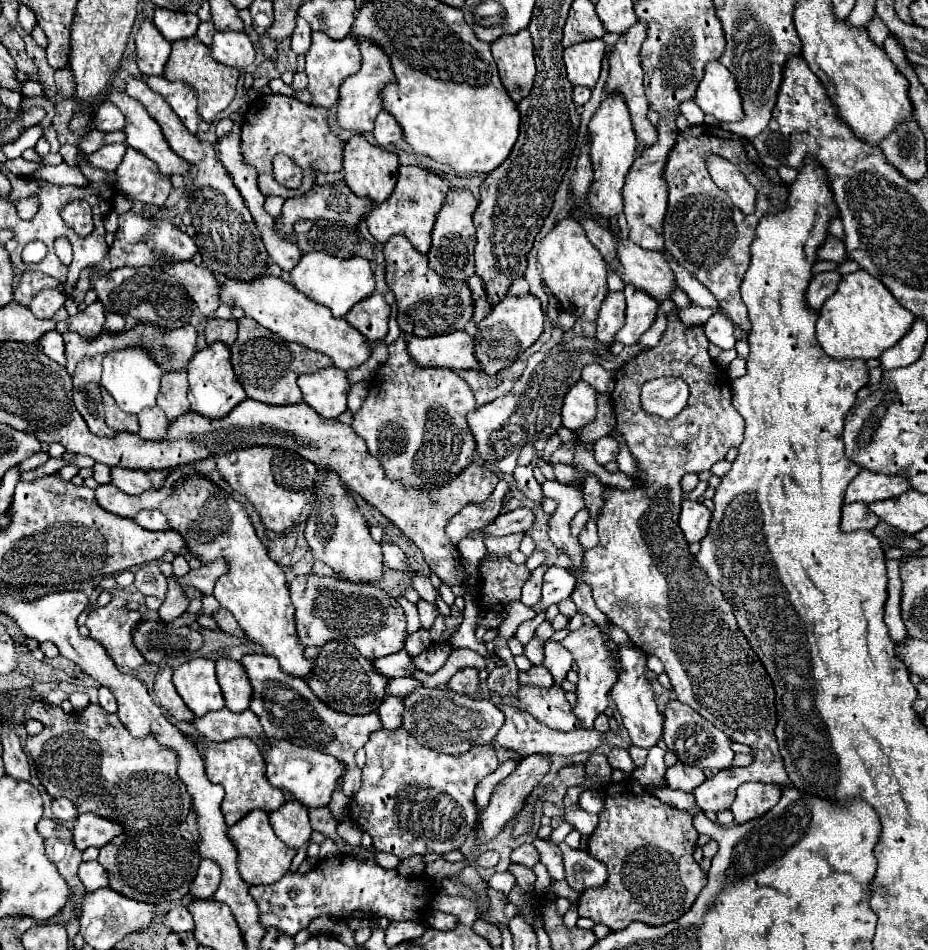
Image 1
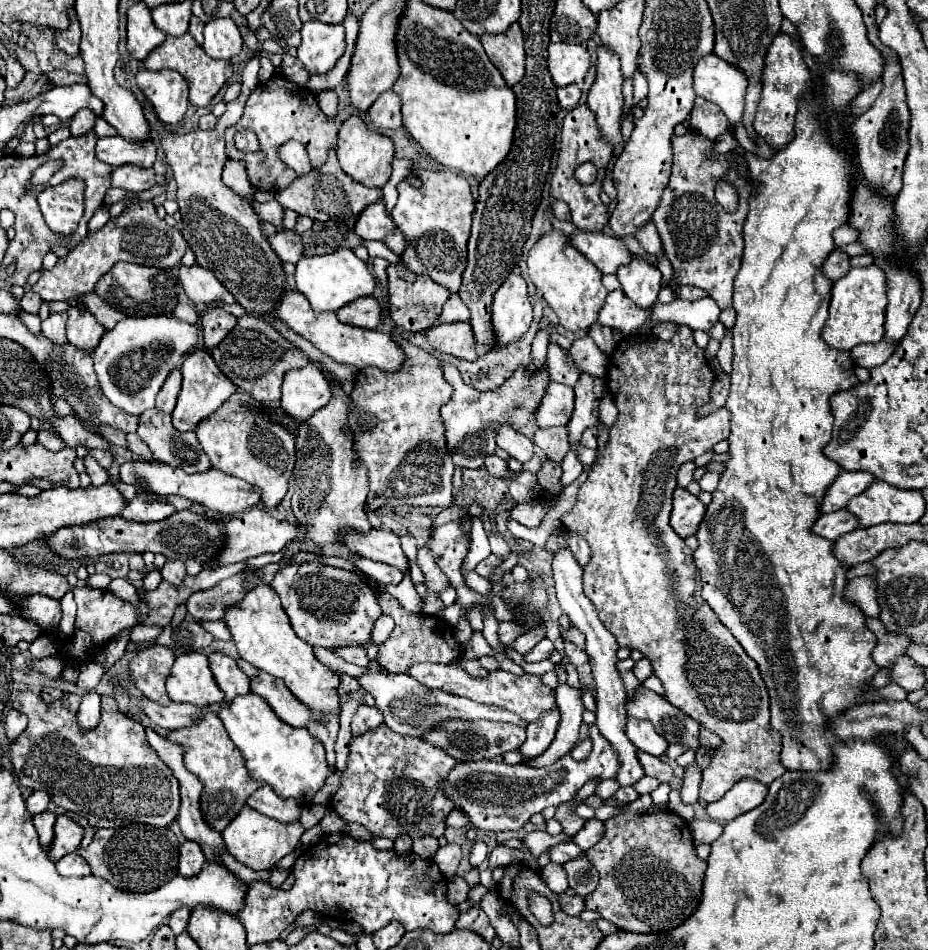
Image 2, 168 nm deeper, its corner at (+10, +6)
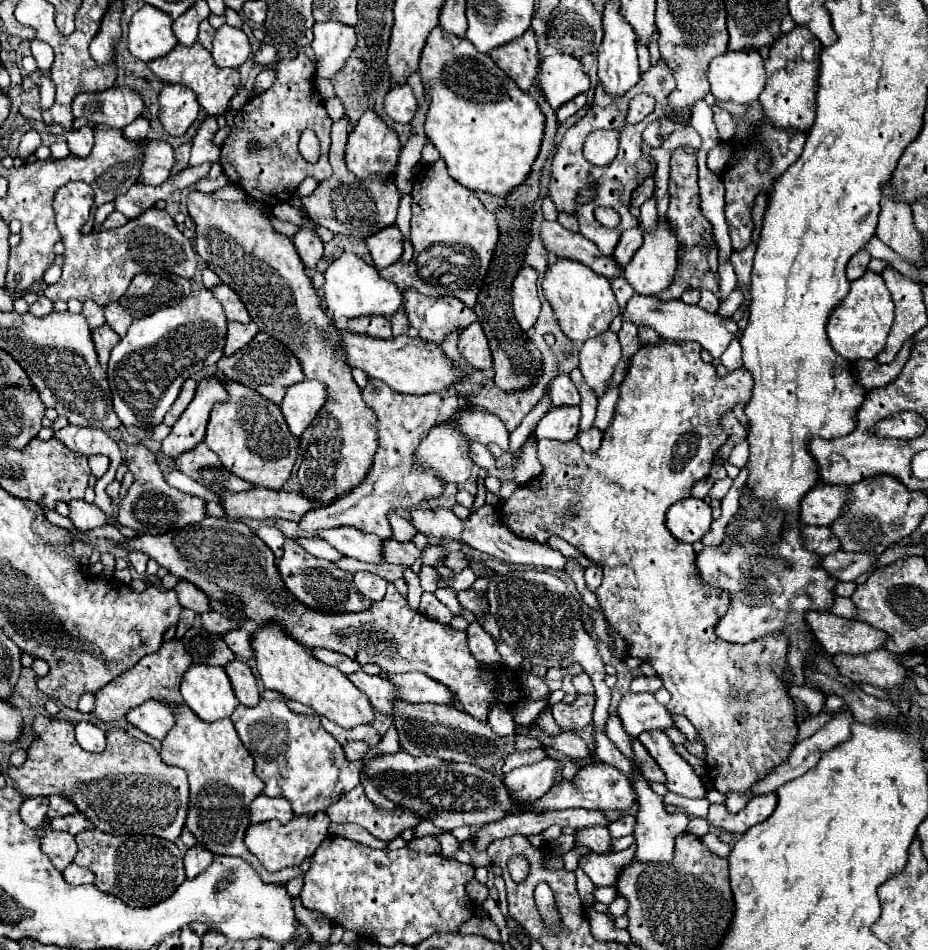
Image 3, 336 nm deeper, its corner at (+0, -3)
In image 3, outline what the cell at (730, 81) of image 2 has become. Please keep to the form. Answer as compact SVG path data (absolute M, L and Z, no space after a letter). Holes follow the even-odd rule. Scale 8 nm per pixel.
M725 52L711 60L707 78L719 102L751 104L765 88L763 58L759 52Z

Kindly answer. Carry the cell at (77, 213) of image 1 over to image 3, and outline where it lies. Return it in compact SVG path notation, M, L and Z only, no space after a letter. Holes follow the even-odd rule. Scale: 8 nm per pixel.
M71 182L59 188L53 200L55 222L62 236L65 252L63 274L59 282L47 286L45 296L53 302L57 300L93 300L99 306L115 302L127 290L131 278L139 272L147 274L167 274L173 272L183 278L191 278L197 268L197 254L191 242L175 228L173 218L165 210L149 208L141 216L129 220L125 226L115 230L83 234L81 228L87 223L88 214L94 205L94 192L83 182Z

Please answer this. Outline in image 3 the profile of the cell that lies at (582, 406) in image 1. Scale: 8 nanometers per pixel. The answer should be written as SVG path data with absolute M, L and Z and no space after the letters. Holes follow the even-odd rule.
M559 406L559 408L553 408L537 424L535 436L539 440L541 438L551 438L551 440L569 442L569 440L573 440L577 436L579 420L581 420L579 406Z

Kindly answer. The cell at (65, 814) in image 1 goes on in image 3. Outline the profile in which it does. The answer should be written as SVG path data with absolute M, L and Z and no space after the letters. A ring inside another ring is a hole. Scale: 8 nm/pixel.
M43 796L37 798L27 798L21 806L21 818L27 826L41 830L45 820L47 820L47 812L49 812L49 800Z

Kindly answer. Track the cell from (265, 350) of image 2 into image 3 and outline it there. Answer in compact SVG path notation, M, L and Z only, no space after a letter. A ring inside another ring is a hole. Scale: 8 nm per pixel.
M259 332L247 346L243 346L241 350L237 350L235 354L223 356L217 362L217 368L219 368L219 372L225 378L229 378L233 382L239 382L239 384L243 384L243 386L259 392L261 396L265 396L273 404L281 404L281 400L285 396L285 390L291 384L301 382L305 378L305 374L301 370L301 364L295 358L295 354L285 344L281 344L279 340L267 336L265 332Z

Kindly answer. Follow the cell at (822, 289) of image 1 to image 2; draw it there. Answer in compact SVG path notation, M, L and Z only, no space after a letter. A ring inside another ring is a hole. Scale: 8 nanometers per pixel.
M835 249L831 255L829 255L829 259L825 261L825 265L823 265L823 271L825 271L825 275L829 277L829 279L833 279L833 281L837 281L837 279L841 279L843 275L847 275L849 273L849 269L851 269L851 265L849 265L849 255L843 251L843 249Z

